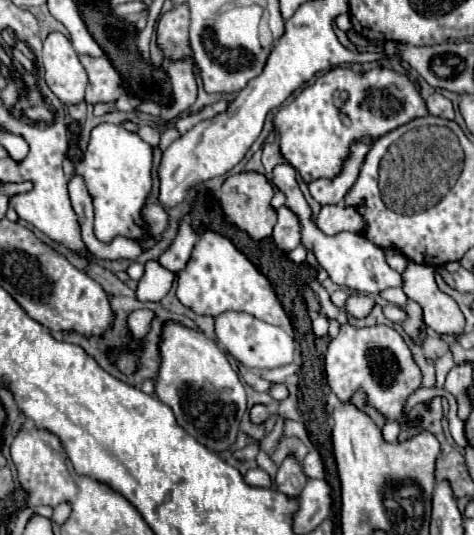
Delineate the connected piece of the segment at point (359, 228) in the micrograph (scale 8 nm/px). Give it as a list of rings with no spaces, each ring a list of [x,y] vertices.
[[[323,206],[319,216],[317,216],[317,226],[333,236],[339,232],[363,232],[365,224],[361,214],[355,208],[347,208],[347,206]]]

